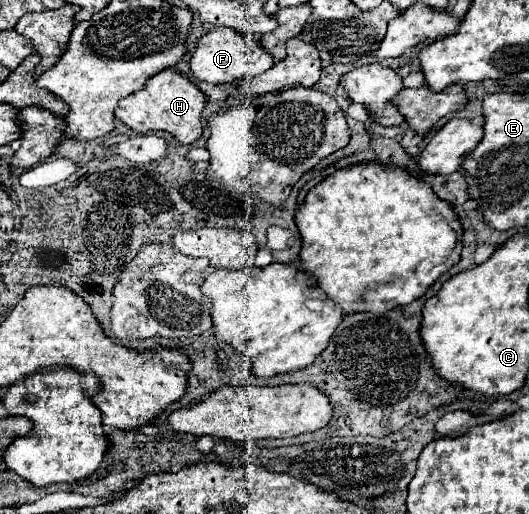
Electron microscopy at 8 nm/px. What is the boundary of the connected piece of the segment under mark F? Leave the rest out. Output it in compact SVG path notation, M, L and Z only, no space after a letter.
M213 28L207 34L203 34L189 60L189 68L195 74L197 80L211 82L211 84L223 84L223 82L235 82L241 78L257 76L273 66L273 58L265 54L265 50L259 46L259 40L253 36L239 34L231 28Z

